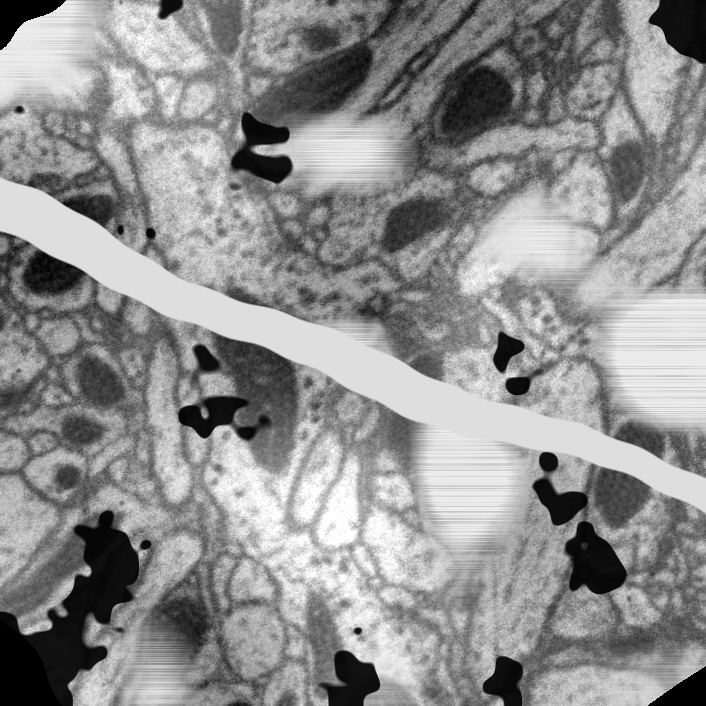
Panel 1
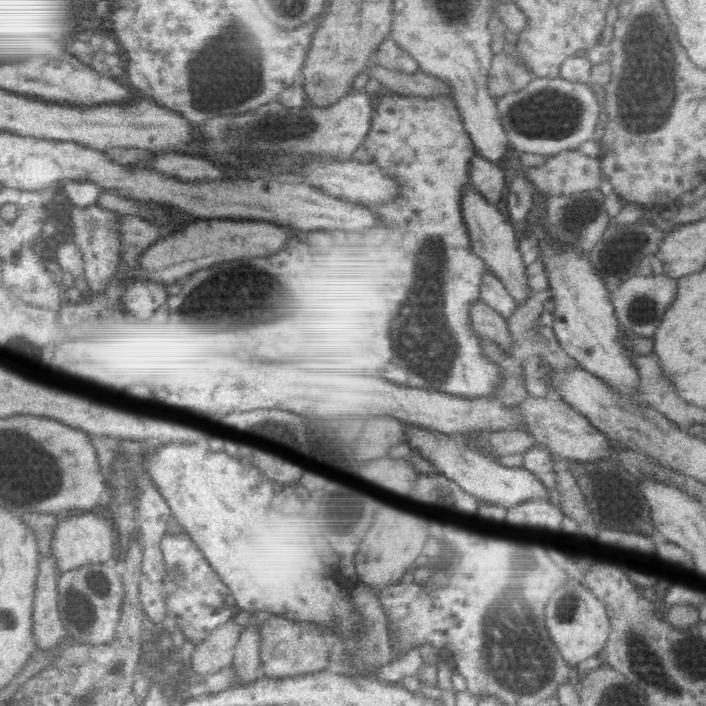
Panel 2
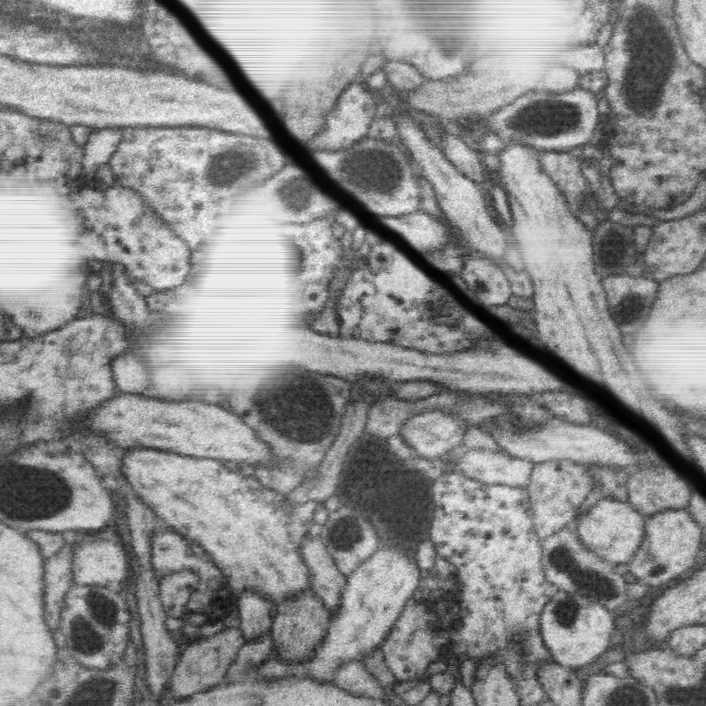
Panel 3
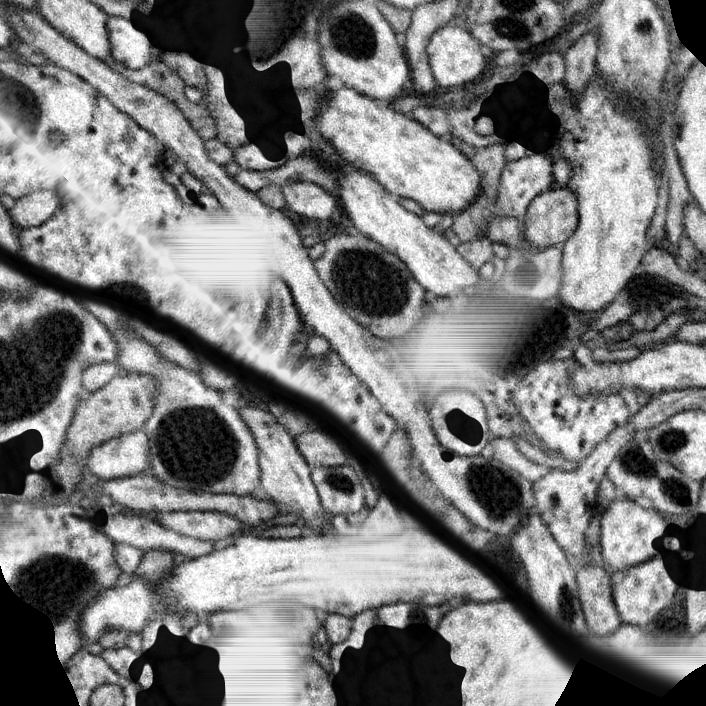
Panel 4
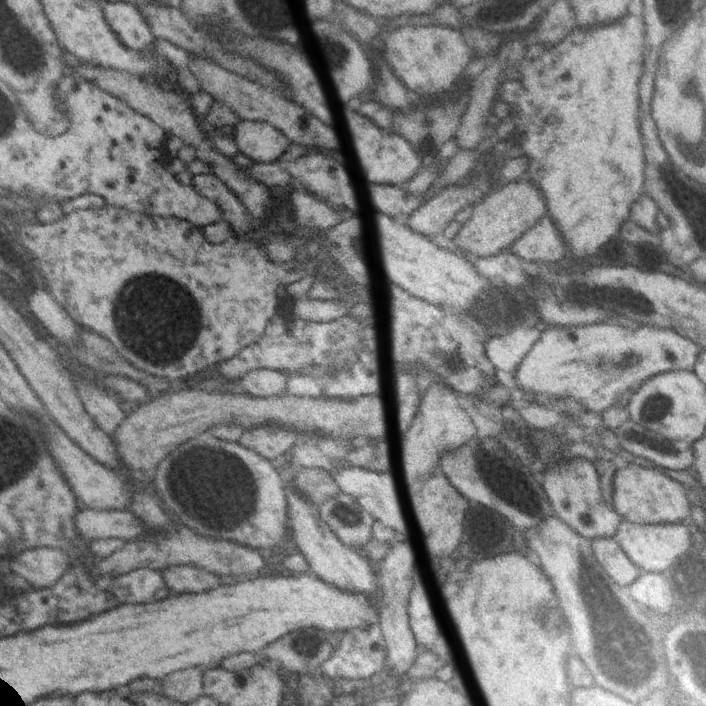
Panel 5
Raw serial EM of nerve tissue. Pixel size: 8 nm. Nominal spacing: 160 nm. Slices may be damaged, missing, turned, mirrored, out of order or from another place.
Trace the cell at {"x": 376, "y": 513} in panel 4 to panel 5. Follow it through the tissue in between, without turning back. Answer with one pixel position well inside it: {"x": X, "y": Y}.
{"x": 395, "y": 577}

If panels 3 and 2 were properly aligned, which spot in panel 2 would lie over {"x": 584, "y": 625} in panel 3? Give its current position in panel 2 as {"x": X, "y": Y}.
{"x": 582, "y": 611}

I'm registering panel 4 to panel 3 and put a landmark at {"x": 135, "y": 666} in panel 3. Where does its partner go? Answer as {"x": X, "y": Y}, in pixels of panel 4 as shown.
{"x": 547, "y": 33}

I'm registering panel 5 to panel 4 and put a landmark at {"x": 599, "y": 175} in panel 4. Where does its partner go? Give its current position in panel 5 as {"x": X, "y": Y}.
{"x": 577, "y": 149}

